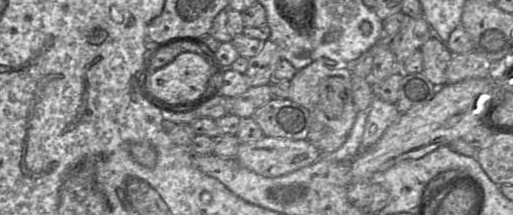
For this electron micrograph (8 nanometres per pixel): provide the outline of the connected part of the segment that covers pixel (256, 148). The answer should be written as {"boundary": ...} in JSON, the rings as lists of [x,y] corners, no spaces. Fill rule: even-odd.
{"boundary":[[[265,136],[253,143],[240,144],[235,158],[243,167],[256,174],[264,177],[277,177],[311,165],[320,157],[321,152],[307,139],[291,140]]]}

